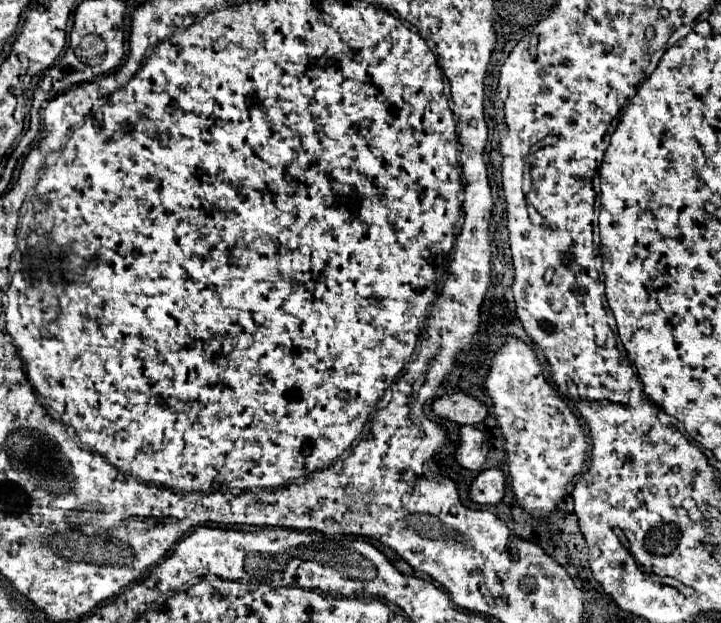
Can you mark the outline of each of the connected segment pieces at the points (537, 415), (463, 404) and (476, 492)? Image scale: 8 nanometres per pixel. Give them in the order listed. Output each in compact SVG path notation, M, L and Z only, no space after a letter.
M508 337L508 343L492 359L484 389L492 397L506 439L510 487L528 513L544 517L564 497L566 483L582 471L588 447L586 435L568 403L556 395L554 383L546 379L534 351L514 337Z
M468 393L444 395L434 401L434 413L460 425L478 425L488 417L488 407Z
M500 469L482 471L470 485L470 499L480 505L496 505L506 491L506 475Z

